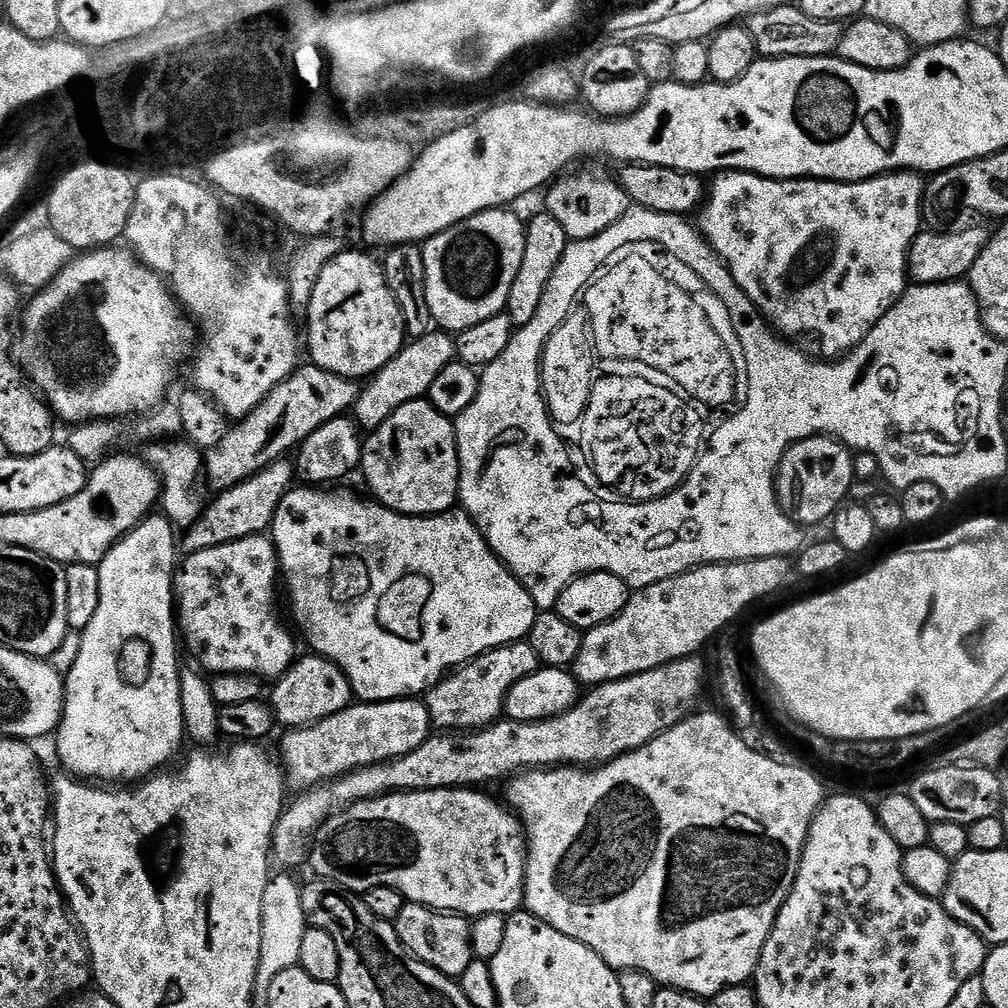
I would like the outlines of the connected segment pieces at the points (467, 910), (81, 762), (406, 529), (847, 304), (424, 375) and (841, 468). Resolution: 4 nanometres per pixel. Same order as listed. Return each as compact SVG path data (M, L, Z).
M469 786L467 788L431 788L425 792L389 792L386 796L375 796L372 800L359 800L356 804L349 804L348 807L340 809L340 811L329 816L327 820L324 821L320 826L320 831L316 833L315 841L312 845L312 850L310 853L310 868L313 868L315 875L317 877L323 878L325 880L333 880L338 882L342 886L346 886L350 891L357 894L363 894L368 892L374 886L394 886L394 890L398 890L404 895L405 901L411 902L413 904L425 904L428 908L435 908L438 912L455 912L458 916L466 916L469 918L477 918L484 915L500 915L505 918L512 915L513 912L517 911L523 905L524 902L524 871L528 865L528 841L526 839L526 833L524 831L524 826L520 822L520 817L512 811L511 808L505 806L503 803L500 804L492 796L487 796L487 791L477 790L475 787Z
M152 514L131 528L98 565L98 610L90 626L86 626L81 636L81 649L77 660L64 676L64 709L60 715L60 725L54 733L56 756L65 773L85 782L140 782L145 778L167 769L173 763L180 743L185 743L186 733L182 718L180 701L180 674L182 664L176 661L176 644L178 648L178 624L174 617L174 575L178 567L178 532L173 521L163 514Z
M296 486L289 490L282 502L278 502L278 514L274 514L270 539L275 544L280 559L283 587L284 584L288 587L292 616L296 619L297 626L304 628L304 636L312 647L309 649L317 656L333 660L343 670L357 701L377 704L383 700L419 697L427 693L439 680L443 680L449 672L473 660L475 656L481 656L491 648L502 648L523 641L532 631L538 615L535 602L513 572L509 572L506 565L492 553L484 535L467 512L453 510L440 512L436 516L404 516L371 499L359 500L352 492L332 491L336 490L321 490L316 486Z
M901 170L885 172L883 176L875 176L869 180L853 180L841 182L838 180L771 180L765 176L756 176L752 172L725 172L717 175L716 180L706 192L706 199L699 209L698 227L700 235L708 241L716 255L723 260L734 282L750 298L750 302L760 311L761 316L781 337L813 336L820 343L819 355L824 358L840 358L857 348L870 334L872 325L880 321L888 311L896 305L897 300L904 295L910 284L908 275L908 251L914 238L922 231L922 201L924 199L923 175Z
M443 330L427 332L417 340L409 339L398 355L361 387L354 405L354 419L357 425L364 430L377 428L382 426L382 422L386 422L386 418L390 418L390 414L394 414L394 410L398 410L398 406L425 399L439 371L455 359L455 339Z
M811 436L787 448L776 470L776 497L780 509L801 526L831 521L849 499L854 483L852 458L853 453L830 436Z

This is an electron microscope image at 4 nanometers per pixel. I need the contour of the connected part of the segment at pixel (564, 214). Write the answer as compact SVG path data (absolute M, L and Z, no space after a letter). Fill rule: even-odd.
M592 168L576 172L573 176L568 175L561 175L547 189L548 197L545 198L543 207L562 225L562 230L566 230L569 241L585 240L602 234L602 230L614 226L614 222L618 222L618 218L622 218L624 211L630 207L619 179L612 177L611 180L606 173L595 172Z

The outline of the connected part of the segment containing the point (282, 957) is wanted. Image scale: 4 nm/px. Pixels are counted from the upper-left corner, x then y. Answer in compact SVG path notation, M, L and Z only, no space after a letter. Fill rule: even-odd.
M273 875L266 886L266 895L262 897L262 950L258 958L256 971L256 991L254 1000L257 1005L268 1003L268 991L274 978L282 970L290 970L300 963L302 954L302 934L306 927L306 917L302 910L301 885L296 885L295 875Z

